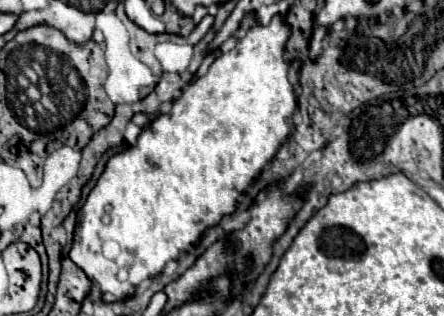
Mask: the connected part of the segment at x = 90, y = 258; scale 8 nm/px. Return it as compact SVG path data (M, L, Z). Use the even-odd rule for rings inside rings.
M274 16L268 26L250 28L248 34L236 44L236 48L232 52L222 54L220 58L216 58L214 64L210 66L210 70L202 78L192 80L182 90L182 96L178 100L174 100L174 106L172 106L172 110L168 114L158 116L148 128L142 130L142 134L138 136L138 142L136 142L134 148L128 148L128 150L124 150L120 154L114 154L106 162L106 168L104 168L102 176L98 178L96 186L90 190L84 206L77 212L76 236L74 236L72 248L68 252L68 258L78 268L84 270L88 280L100 286L102 296L110 296L114 300L124 300L132 286L138 286L142 280L162 274L166 262L176 260L180 256L180 252L184 252L192 244L192 226L198 224L198 222L202 222L204 226L216 226L222 220L222 216L232 214L236 210L236 198L260 174L260 170L266 166L266 162L270 162L274 158L276 150L282 146L282 142L288 138L290 130L294 128L292 116L294 116L294 110L298 106L294 88L288 82L288 62L284 60L284 46L288 42L288 38L290 38L290 28L288 28L288 24L284 22L282 16Z

